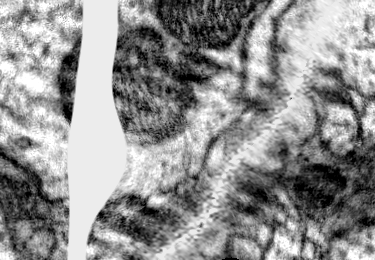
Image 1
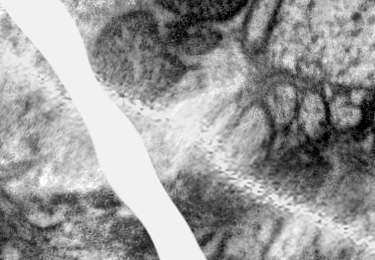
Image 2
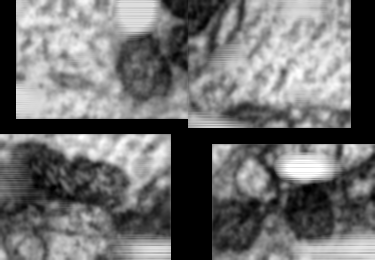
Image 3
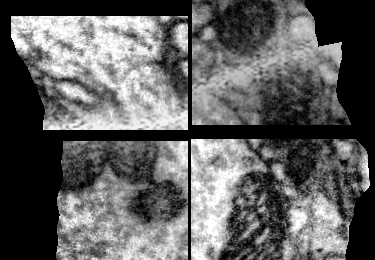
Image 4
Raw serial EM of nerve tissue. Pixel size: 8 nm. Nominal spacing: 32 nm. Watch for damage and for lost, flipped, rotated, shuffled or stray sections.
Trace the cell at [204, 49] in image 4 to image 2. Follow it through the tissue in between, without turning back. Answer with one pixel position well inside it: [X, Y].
[283, 102]

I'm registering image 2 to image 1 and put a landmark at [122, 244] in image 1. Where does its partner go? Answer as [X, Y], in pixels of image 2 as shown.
[103, 256]

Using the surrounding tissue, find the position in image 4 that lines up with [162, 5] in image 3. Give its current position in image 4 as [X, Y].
[93, 186]

